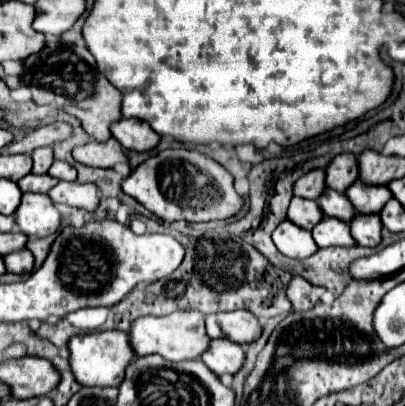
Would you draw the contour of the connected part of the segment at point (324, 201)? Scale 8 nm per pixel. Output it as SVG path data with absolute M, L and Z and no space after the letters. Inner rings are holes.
M331 188L323 190L323 194L317 198L317 204L325 216L333 216L343 222L349 222L355 212L353 204L349 204L349 200L345 200L345 194L331 190Z

